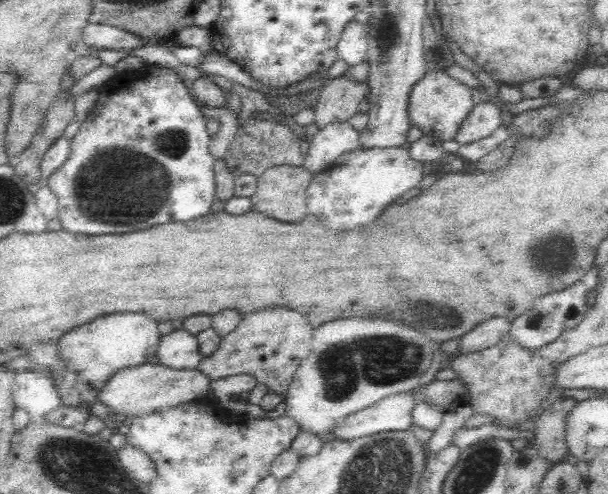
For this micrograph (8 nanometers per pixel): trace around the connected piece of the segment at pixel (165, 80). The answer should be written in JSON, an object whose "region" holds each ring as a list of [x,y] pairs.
{"region":[[[152,63],[137,69],[117,73],[117,75],[98,89],[98,98],[93,110],[88,112],[86,120],[83,120],[77,133],[70,141],[70,152],[64,164],[47,180],[47,185],[58,195],[57,218],[62,224],[62,228],[70,232],[82,232],[82,234],[122,234],[122,232],[134,232],[134,230],[144,230],[154,224],[164,224],[164,222],[184,222],[192,220],[198,216],[210,213],[210,205],[215,199],[213,166],[215,158],[210,155],[209,142],[211,134],[206,131],[206,120],[201,105],[190,96],[184,80],[173,72],[170,68],[160,67]]]}

